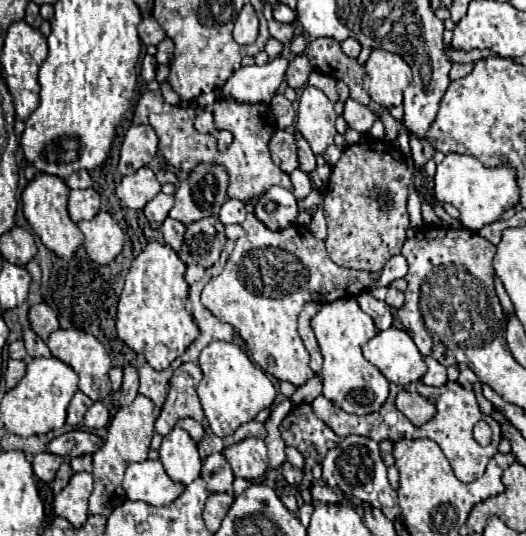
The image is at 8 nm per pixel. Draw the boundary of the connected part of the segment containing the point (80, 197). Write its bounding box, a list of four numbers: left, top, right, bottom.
[68,190,100,222]

